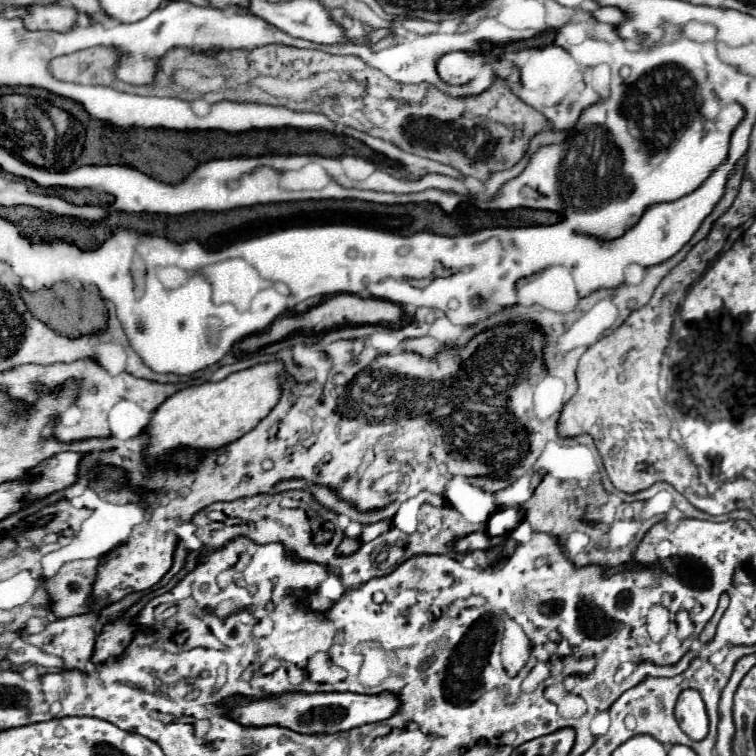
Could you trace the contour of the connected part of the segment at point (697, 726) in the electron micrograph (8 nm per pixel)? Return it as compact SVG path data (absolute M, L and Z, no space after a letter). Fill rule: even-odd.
M683 689L677 697L675 705L675 717L679 721L679 727L691 737L691 739L703 739L709 731L709 721L705 713L705 703L695 689Z

